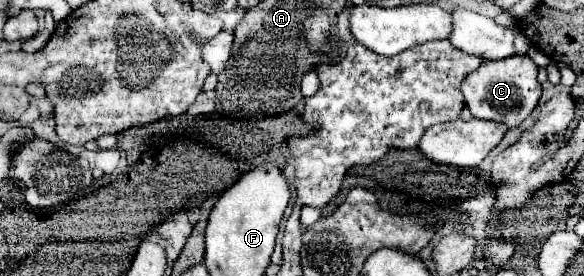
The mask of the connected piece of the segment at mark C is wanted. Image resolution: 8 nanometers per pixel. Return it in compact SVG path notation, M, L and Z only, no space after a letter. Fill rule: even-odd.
M514 55L506 57L502 61L490 61L482 63L476 71L472 71L466 81L462 81L462 95L464 103L470 109L470 113L478 119L492 119L506 123L510 129L520 125L538 105L542 85L536 79L538 67L534 61L526 55Z

